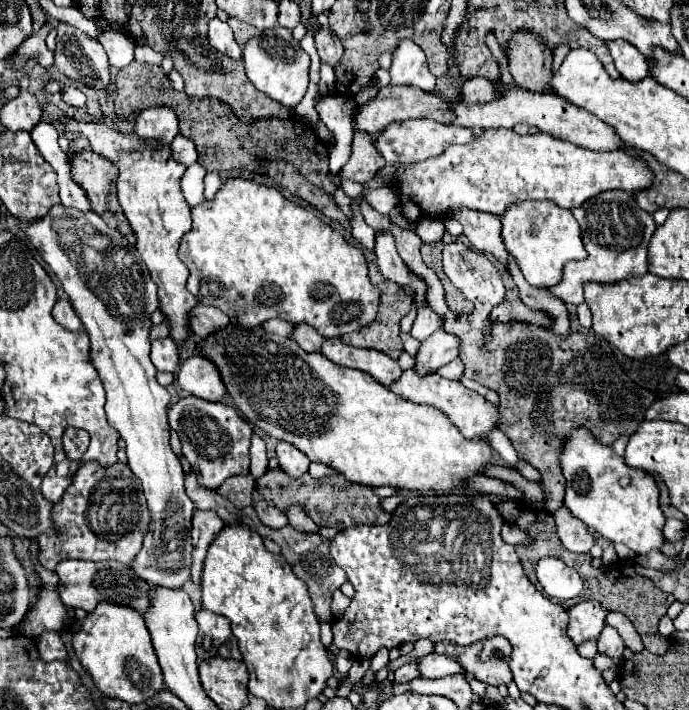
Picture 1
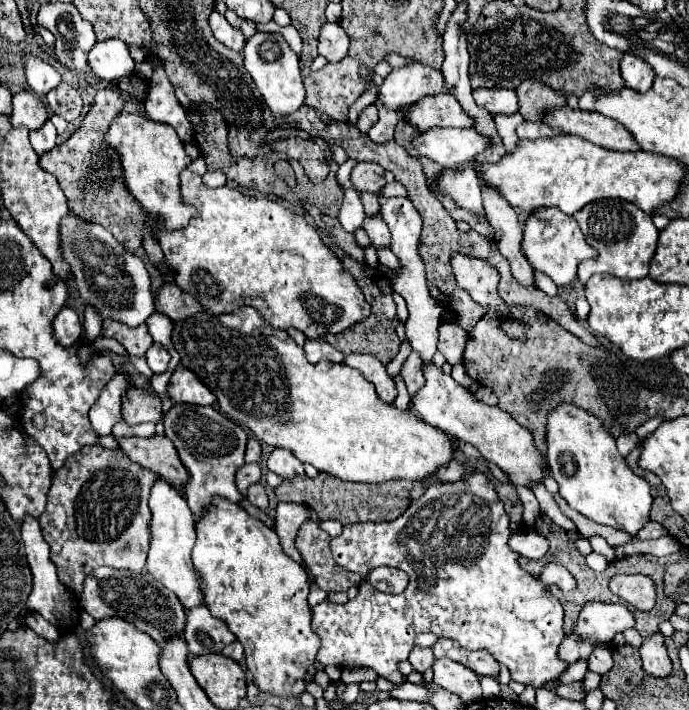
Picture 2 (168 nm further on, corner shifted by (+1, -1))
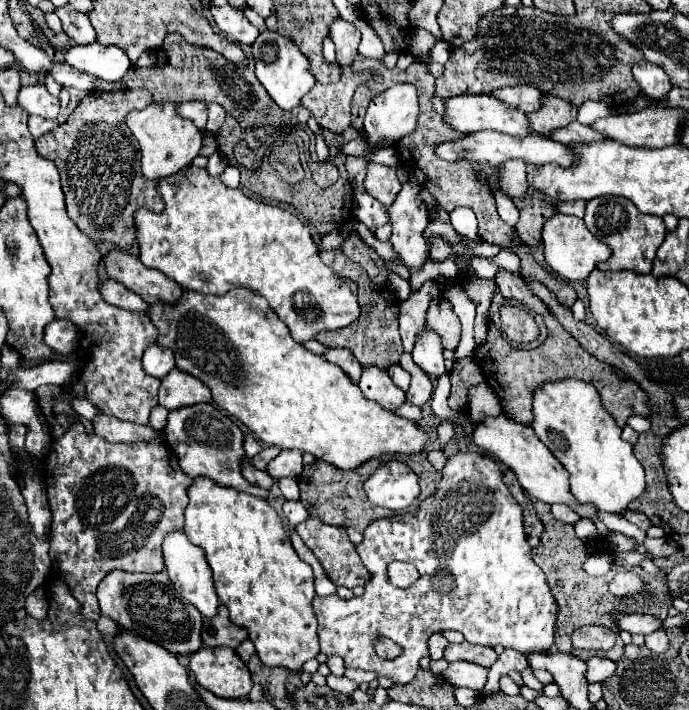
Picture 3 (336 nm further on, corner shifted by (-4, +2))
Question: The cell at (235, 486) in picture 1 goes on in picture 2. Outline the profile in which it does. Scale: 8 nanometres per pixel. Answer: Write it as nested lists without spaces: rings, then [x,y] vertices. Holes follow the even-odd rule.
[[[252,463],[252,465],[242,465],[236,473],[236,485],[238,489],[242,491],[242,495],[246,495],[246,489],[252,485],[252,483],[258,483],[262,477],[262,471],[260,471],[260,465],[258,463]]]

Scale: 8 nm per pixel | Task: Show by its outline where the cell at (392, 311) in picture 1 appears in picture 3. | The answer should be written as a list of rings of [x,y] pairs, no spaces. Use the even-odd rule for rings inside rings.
[[[323,250],[321,252],[321,260],[333,268],[339,276],[351,278],[357,282],[359,286],[359,304],[361,304],[361,316],[355,324],[351,324],[349,328],[341,328],[341,330],[331,330],[331,332],[323,332],[319,336],[315,336],[317,342],[321,342],[323,346],[331,348],[331,346],[343,346],[349,348],[355,358],[367,366],[367,364],[375,364],[379,368],[389,368],[391,364],[399,362],[399,356],[405,352],[403,344],[401,344],[401,336],[399,336],[399,326],[397,326],[397,318],[399,318],[399,302],[391,296],[391,292],[385,288],[385,292],[377,286],[373,286],[373,282],[369,280],[367,272],[363,272],[363,268],[359,268],[359,264],[355,264],[353,260],[347,260],[347,256],[343,256],[343,252],[337,250]]]

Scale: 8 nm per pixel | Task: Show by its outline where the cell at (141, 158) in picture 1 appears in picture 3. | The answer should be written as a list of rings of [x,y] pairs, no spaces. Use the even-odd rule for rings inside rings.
[[[151,104],[145,110],[135,110],[125,120],[131,134],[137,138],[141,148],[141,172],[145,178],[165,178],[179,172],[183,166],[191,164],[191,160],[201,150],[201,132],[175,114],[175,104]]]

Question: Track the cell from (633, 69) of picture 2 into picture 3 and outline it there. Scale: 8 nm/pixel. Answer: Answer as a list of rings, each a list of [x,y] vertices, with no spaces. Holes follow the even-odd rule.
[[[645,60],[633,66],[633,76],[639,82],[643,94],[647,94],[651,98],[665,96],[667,88],[671,88],[671,82],[667,80],[667,74],[663,72],[663,68],[659,68],[655,64],[647,64]]]

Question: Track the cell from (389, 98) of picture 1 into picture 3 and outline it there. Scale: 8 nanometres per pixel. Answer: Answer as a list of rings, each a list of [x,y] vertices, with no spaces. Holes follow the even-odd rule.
[[[475,94],[475,96],[451,96],[449,100],[445,100],[445,114],[443,114],[443,122],[449,124],[451,128],[455,128],[461,134],[467,132],[477,132],[477,130],[497,130],[509,136],[527,136],[529,134],[529,124],[527,124],[527,116],[525,112],[519,112],[517,108],[511,108],[509,104],[503,104],[491,96],[483,96],[483,94]]]

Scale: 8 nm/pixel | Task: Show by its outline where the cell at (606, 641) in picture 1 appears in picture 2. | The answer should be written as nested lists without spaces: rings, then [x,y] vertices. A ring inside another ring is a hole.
[[[596,647],[588,659],[588,671],[606,675],[612,669],[612,655],[608,647]]]

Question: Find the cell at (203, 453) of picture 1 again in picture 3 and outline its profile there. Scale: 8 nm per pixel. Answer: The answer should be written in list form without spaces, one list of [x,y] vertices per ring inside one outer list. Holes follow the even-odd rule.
[[[195,404],[195,406],[171,410],[163,432],[165,432],[167,444],[171,446],[171,450],[179,460],[181,470],[187,476],[191,476],[191,480],[205,476],[215,480],[219,486],[235,488],[259,498],[267,498],[267,490],[247,484],[247,480],[241,474],[241,460],[245,456],[241,428],[219,408],[213,408],[213,404]]]

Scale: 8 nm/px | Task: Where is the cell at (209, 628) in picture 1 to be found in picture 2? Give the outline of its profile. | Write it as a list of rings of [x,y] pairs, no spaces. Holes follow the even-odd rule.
[[[204,605],[188,611],[184,639],[188,643],[190,655],[220,653],[226,645],[236,641],[236,637],[226,627],[226,623],[222,619],[212,617]]]

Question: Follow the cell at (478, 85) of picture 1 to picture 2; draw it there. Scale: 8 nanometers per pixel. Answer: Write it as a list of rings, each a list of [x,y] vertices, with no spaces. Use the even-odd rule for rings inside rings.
[[[476,89],[472,95],[480,107],[490,111],[490,115],[512,115],[520,109],[514,89]]]

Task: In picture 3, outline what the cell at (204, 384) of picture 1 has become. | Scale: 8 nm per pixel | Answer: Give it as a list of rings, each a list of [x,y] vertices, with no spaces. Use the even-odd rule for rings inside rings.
[[[173,368],[169,376],[161,380],[159,388],[159,404],[167,410],[175,410],[179,406],[191,406],[199,402],[211,402],[211,390],[195,376]]]

